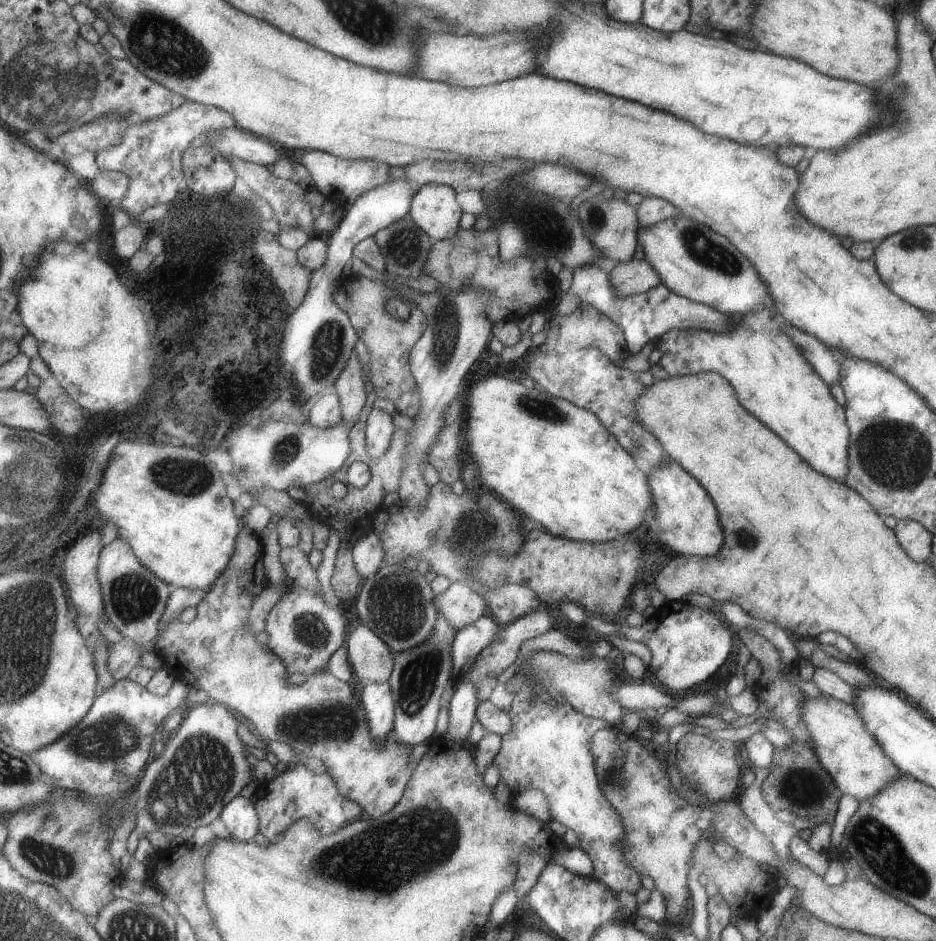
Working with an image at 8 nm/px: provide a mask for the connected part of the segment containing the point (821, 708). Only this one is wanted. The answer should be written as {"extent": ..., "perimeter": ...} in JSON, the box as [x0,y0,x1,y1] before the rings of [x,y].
{"extent":[801,694,902,801],"perimeter":[[[804,694],[801,702],[802,720],[808,728],[814,750],[819,758],[820,764],[830,773],[838,788],[843,794],[850,794],[858,801],[875,795],[883,786],[892,782],[902,775],[901,770],[888,758],[887,754],[880,748],[879,742],[864,728],[864,721],[856,714],[856,709],[851,704],[846,704],[830,695],[820,695],[817,698],[808,697]]]}

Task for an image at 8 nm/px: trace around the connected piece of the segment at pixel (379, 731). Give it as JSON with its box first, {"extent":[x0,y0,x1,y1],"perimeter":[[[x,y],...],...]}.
{"extent":[362,683,397,741],"perimeter":[[[388,683],[366,684],[362,695],[376,741],[391,740],[397,719],[396,697],[393,686]]]}

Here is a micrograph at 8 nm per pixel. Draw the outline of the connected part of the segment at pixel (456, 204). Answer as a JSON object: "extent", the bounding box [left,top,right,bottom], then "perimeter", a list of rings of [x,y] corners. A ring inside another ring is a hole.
{"extent":[410,183,464,241],"perimeter":[[[430,183],[419,188],[410,212],[414,220],[432,237],[441,241],[454,238],[460,232],[464,208],[458,200],[458,191],[450,184]]]}

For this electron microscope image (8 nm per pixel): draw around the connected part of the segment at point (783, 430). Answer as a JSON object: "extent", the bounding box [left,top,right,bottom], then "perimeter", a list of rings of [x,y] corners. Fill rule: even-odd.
{"extent":[655,309,850,482],"perimeter":[[[770,309],[728,316],[734,320],[734,326],[722,332],[676,329],[656,337],[655,346],[662,352],[658,365],[664,368],[670,377],[683,377],[708,371],[720,374],[732,384],[740,404],[750,414],[764,422],[770,430],[774,430],[788,446],[792,446],[814,470],[845,482],[850,438],[845,407],[832,396],[831,386],[822,380],[810,361],[786,334],[787,322],[780,314],[775,315]]]}

